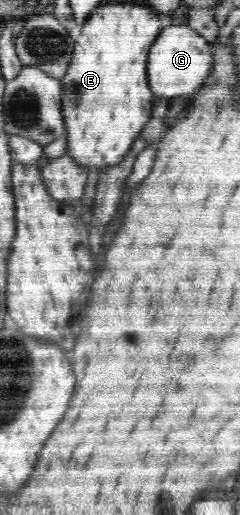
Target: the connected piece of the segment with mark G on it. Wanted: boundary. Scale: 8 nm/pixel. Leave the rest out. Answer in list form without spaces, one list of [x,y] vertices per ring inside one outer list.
[[[170,25],[162,27],[164,31],[154,41],[148,57],[148,80],[154,98],[170,100],[178,96],[192,96],[203,87],[206,75],[210,75],[210,45],[200,37],[200,34],[188,25]]]

